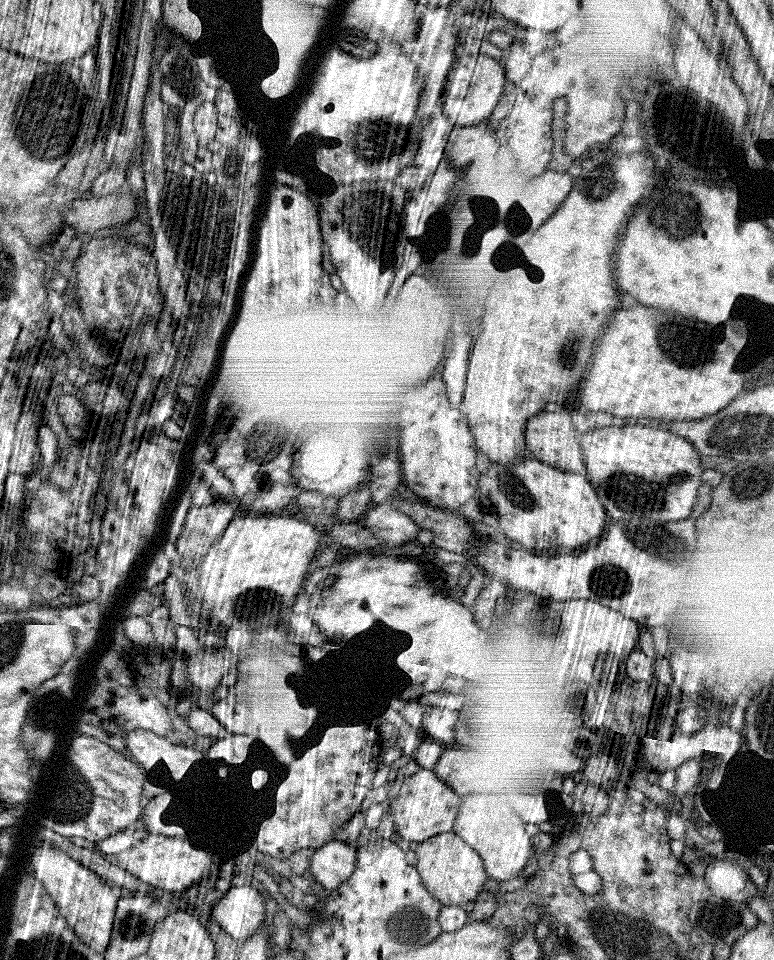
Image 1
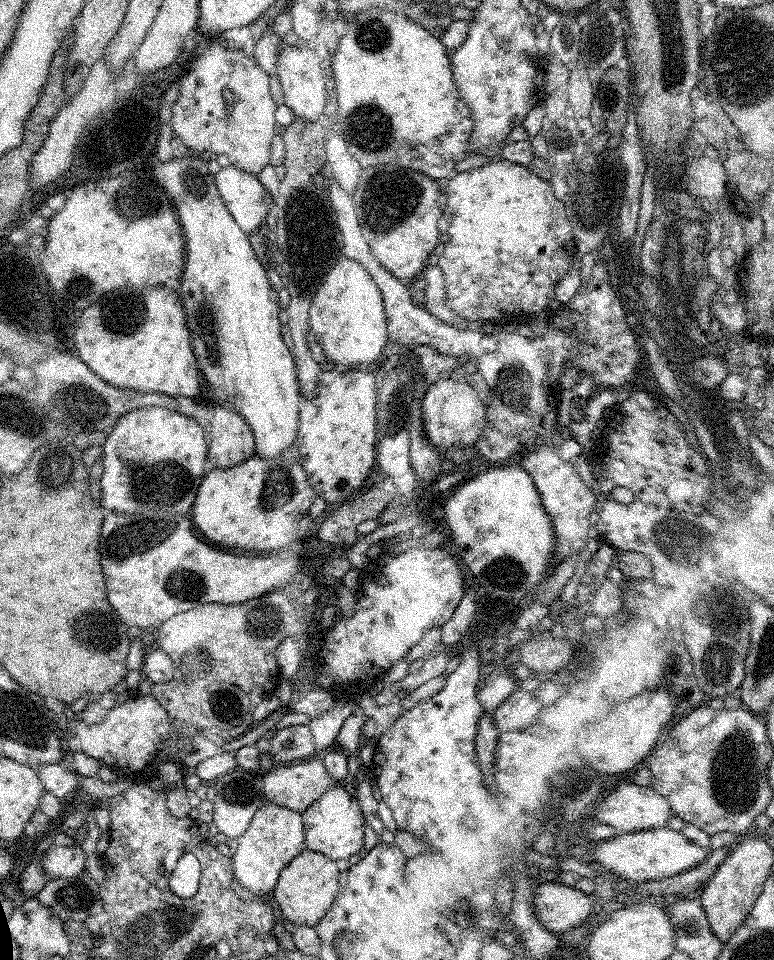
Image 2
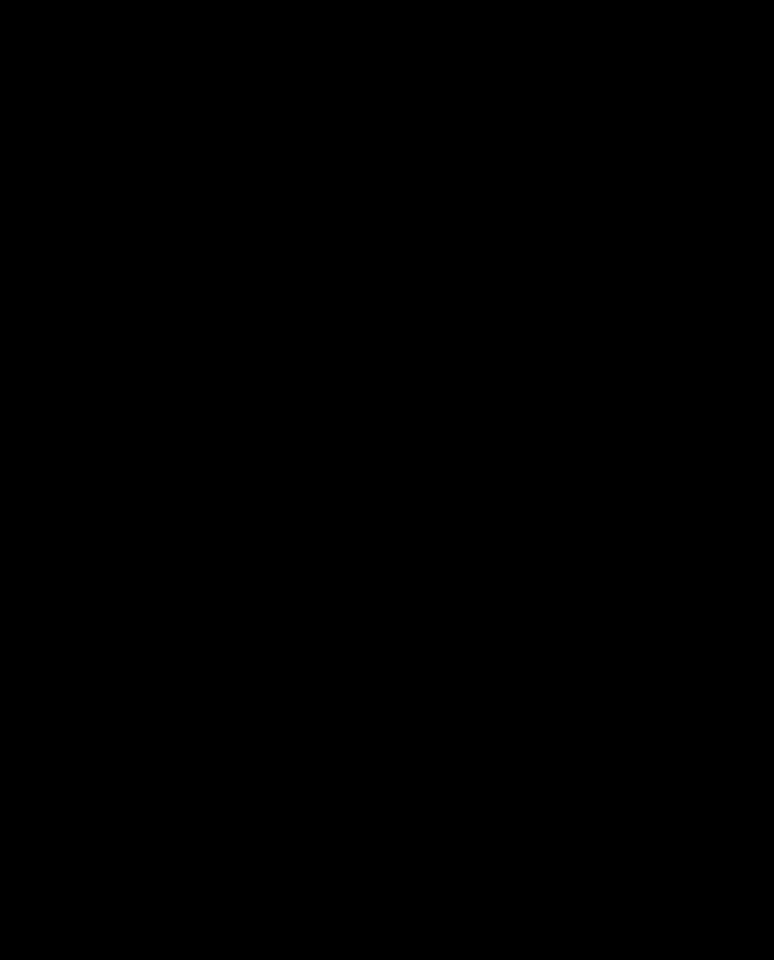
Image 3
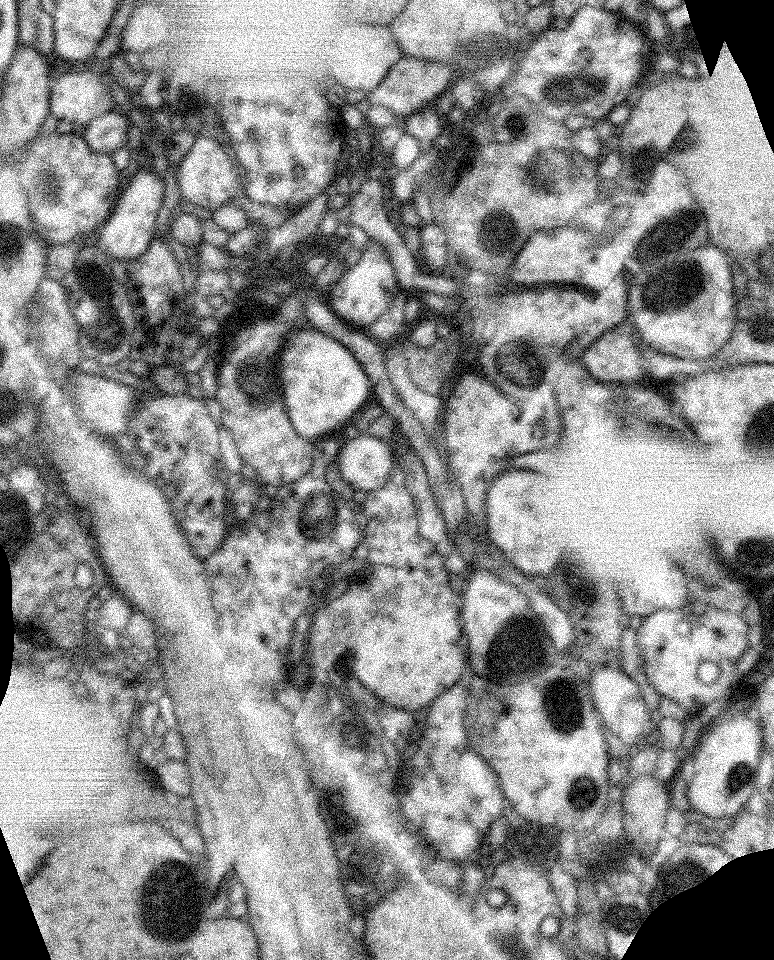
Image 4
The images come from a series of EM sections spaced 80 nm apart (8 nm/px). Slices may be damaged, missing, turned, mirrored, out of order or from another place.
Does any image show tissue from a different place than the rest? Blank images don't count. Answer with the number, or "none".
none

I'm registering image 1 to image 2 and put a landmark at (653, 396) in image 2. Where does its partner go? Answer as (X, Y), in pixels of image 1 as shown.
(155, 430)

